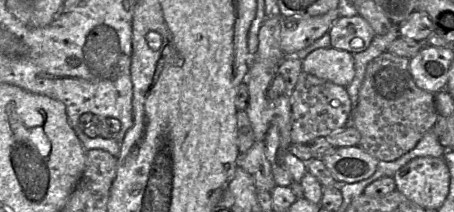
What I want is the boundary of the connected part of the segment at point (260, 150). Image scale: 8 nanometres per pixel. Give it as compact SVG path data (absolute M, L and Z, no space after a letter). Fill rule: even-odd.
M254 141L246 153L240 154L238 166L253 177L256 189L271 192L275 188L276 184L271 165L266 157L264 141Z

